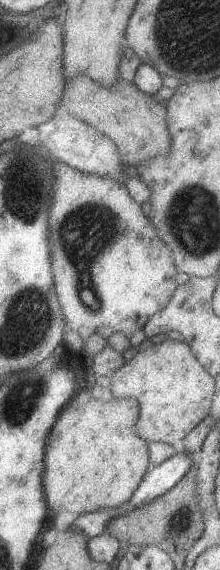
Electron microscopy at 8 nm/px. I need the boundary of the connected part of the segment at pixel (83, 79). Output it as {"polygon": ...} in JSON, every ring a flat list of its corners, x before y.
{"polygon":[[78,75,69,80,62,106,73,116,99,128,102,134,115,142,124,163,137,167,151,158,169,155,172,148,167,108,150,96,122,78,115,86,105,87,92,77]]}

